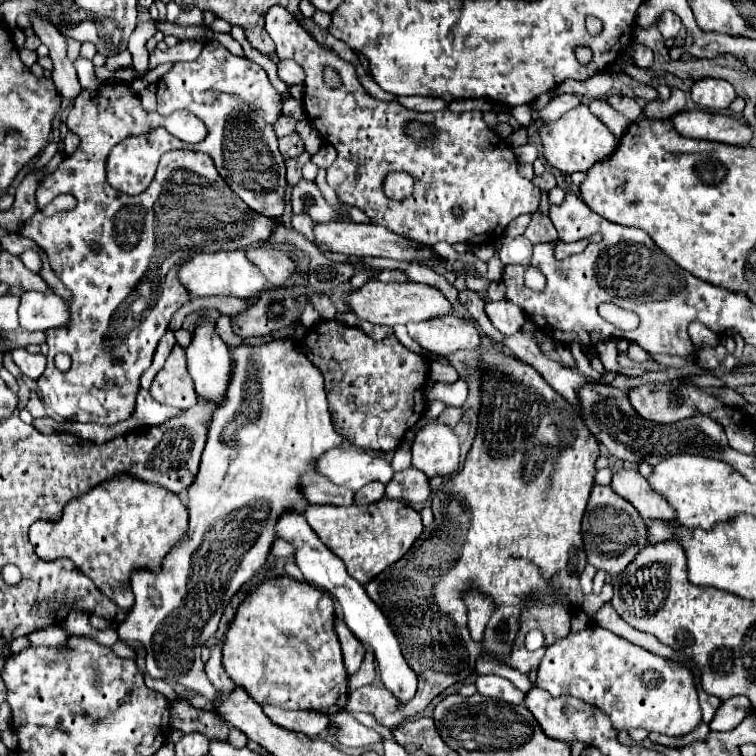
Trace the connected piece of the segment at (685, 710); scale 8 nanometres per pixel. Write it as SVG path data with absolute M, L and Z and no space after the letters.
M588 626L548 646L538 666L536 686L552 696L568 694L598 706L612 718L616 730L644 728L682 736L702 720L694 678L684 666L676 666L600 626Z

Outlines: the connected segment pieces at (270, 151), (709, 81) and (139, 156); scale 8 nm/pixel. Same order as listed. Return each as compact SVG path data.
M206 42L204 48L202 48L202 54L200 54L196 60L192 60L192 62L176 62L174 68L172 68L170 72L166 72L166 74L158 80L158 92L156 92L156 96L158 96L158 114L170 116L170 114L176 112L176 110L188 110L188 112L192 112L194 116L198 116L198 118L206 124L206 128L208 128L206 140L202 140L200 144L194 144L192 150L206 152L206 154L214 160L214 166L218 168L218 174L224 178L224 182L236 192L236 196L238 196L248 208L252 208L254 212L258 212L258 214L262 214L262 216L266 216L266 218L272 218L272 220L278 220L278 218L282 216L282 212L284 212L284 190L286 190L284 158L282 158L280 152L278 152L278 138L276 138L276 134L274 134L274 130L272 130L272 122L266 120L266 116L280 116L280 102L282 102L282 96L272 88L272 84L268 82L266 72L264 72L258 64L254 64L254 62L248 60L248 58L240 58L240 56L230 54L230 52L228 52L222 44L218 44L218 42Z
M702 78L692 84L692 100L710 110L724 110L736 98L734 88L720 78Z
M156 128L144 136L132 136L132 138L126 138L124 142L116 144L108 156L108 164L106 164L106 172L108 172L108 182L124 192L124 194L140 194L148 188L148 184L152 182L154 178L154 172L156 172L156 164L160 160L160 156L166 152L166 150L172 150L172 148L188 148L188 144L184 144L182 140L174 138L172 134L166 132L166 128Z

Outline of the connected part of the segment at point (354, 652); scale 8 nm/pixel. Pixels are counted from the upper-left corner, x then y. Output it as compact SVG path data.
M334 624L334 632L340 640L343 662L348 676L359 670L365 656L365 649L362 642L350 630L346 624Z

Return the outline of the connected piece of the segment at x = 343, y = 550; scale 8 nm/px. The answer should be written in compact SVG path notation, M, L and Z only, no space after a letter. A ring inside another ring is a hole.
M382 498L370 506L310 506L304 516L318 538L346 564L346 572L362 586L398 562L422 534L420 514L402 500L390 498Z

